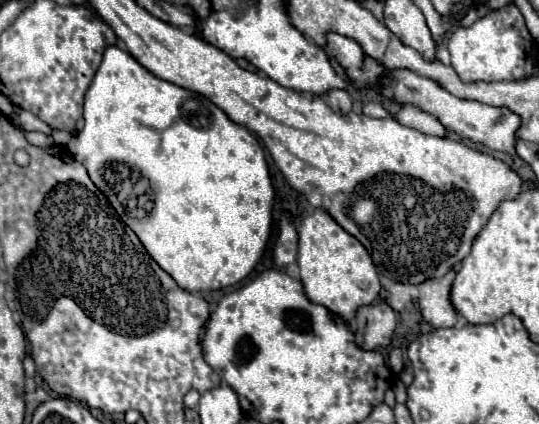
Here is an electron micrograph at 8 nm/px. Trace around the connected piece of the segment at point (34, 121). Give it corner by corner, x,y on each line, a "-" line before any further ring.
23,109
17,111
17,115
19,115
19,121
21,121
25,131
41,131
45,135
51,135
51,127
45,121
37,119
37,115
33,115
29,111
23,111

